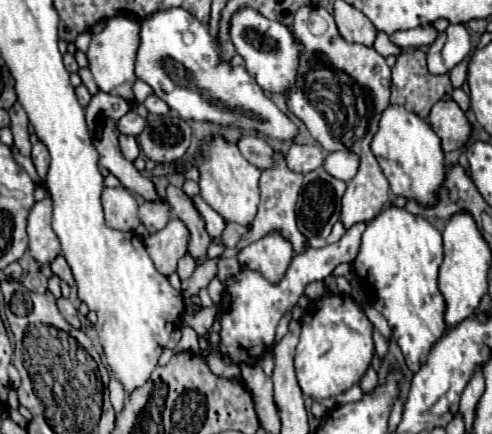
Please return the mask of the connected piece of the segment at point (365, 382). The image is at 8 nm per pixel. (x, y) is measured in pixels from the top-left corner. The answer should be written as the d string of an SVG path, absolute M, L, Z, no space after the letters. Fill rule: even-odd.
M370 365L370 367L368 367L368 371L364 373L364 377L362 377L362 381L360 381L360 387L362 387L364 391L372 391L372 389L376 387L376 383L378 383L378 375L376 375L376 371L374 371L374 367Z

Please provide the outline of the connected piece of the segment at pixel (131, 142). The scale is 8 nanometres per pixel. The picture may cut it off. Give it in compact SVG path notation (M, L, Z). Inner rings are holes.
M122 135L122 137L120 137L120 151L122 151L122 155L124 155L128 161L134 161L134 159L140 155L140 149L138 149L136 139L130 137L130 135Z

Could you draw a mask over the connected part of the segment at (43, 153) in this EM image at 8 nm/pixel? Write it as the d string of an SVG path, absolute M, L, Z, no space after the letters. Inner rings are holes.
M38 141L38 143L32 147L32 161L34 161L34 165L36 165L38 175L44 179L44 177L46 177L46 171L48 171L48 163L50 163L50 155L48 155L48 149L46 149L44 143Z

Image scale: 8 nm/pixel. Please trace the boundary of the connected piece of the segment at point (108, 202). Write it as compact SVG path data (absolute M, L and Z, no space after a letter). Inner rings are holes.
M106 187L102 193L102 207L106 215L106 225L116 231L134 231L134 213L136 213L136 227L140 225L138 201L124 187L116 189Z

